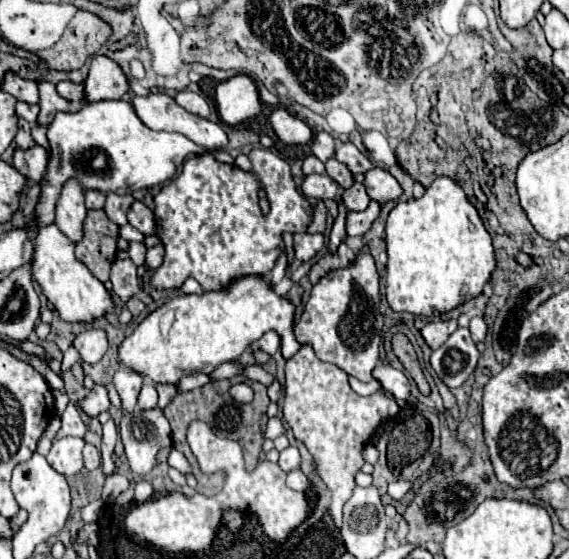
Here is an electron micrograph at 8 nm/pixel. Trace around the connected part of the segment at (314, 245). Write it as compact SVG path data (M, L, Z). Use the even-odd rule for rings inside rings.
M296 234L294 236L294 250L298 260L310 260L320 248L324 246L324 236L322 234Z

